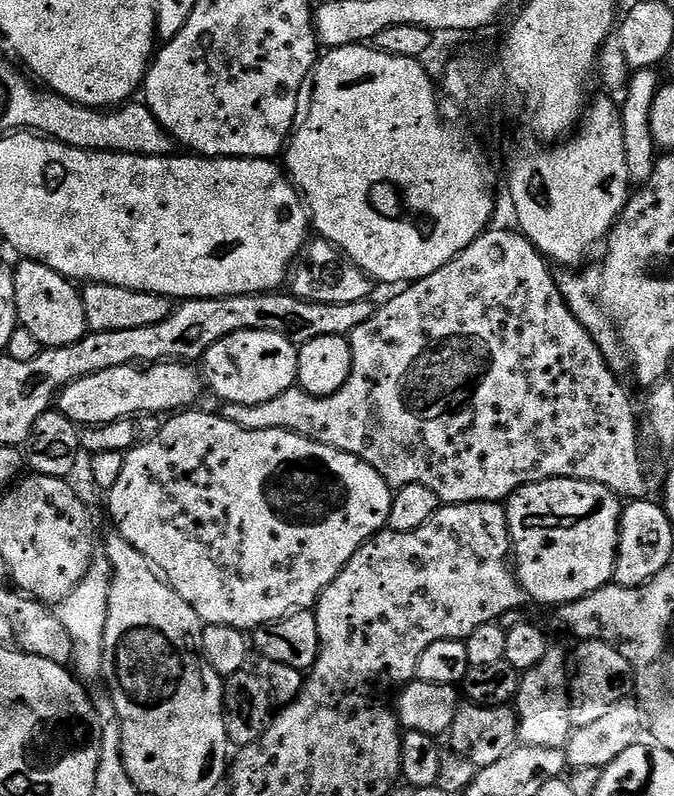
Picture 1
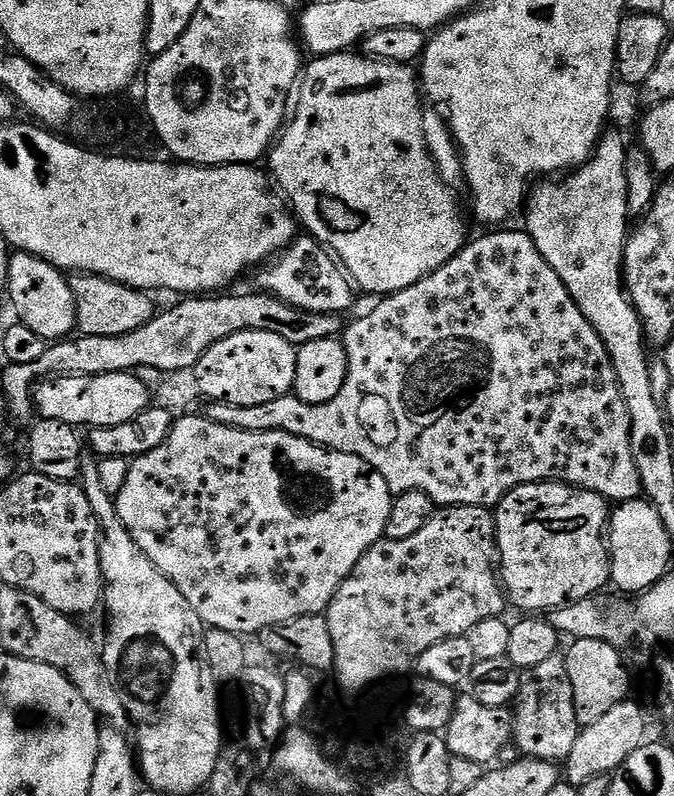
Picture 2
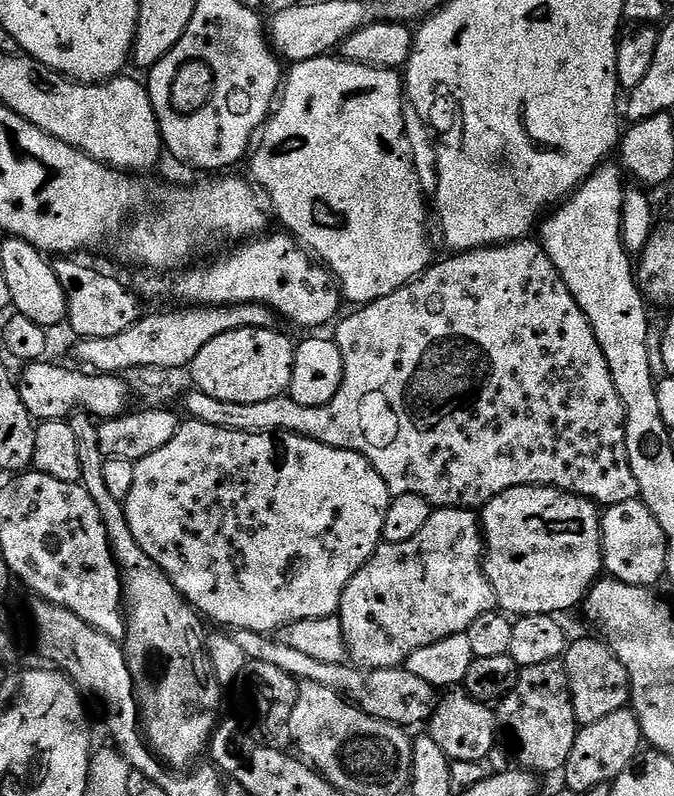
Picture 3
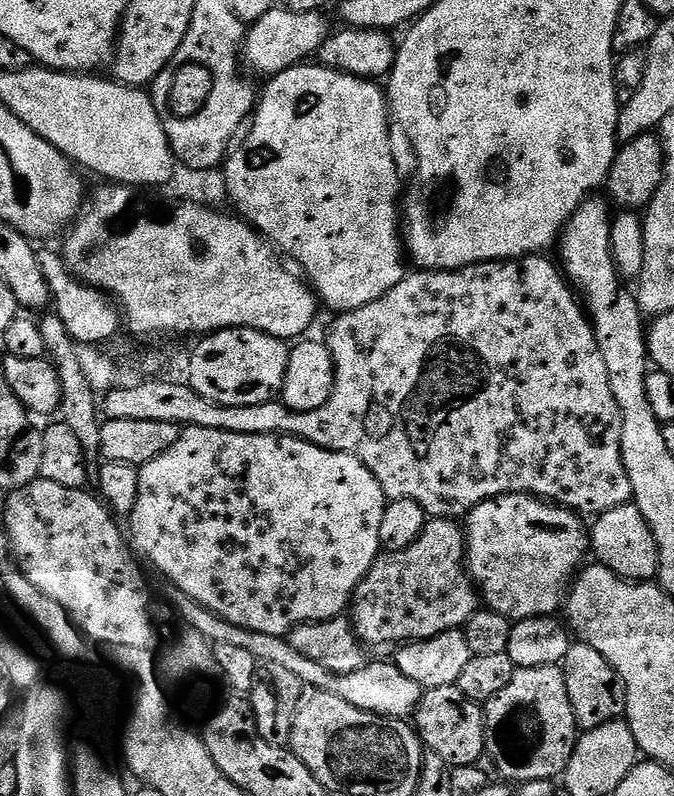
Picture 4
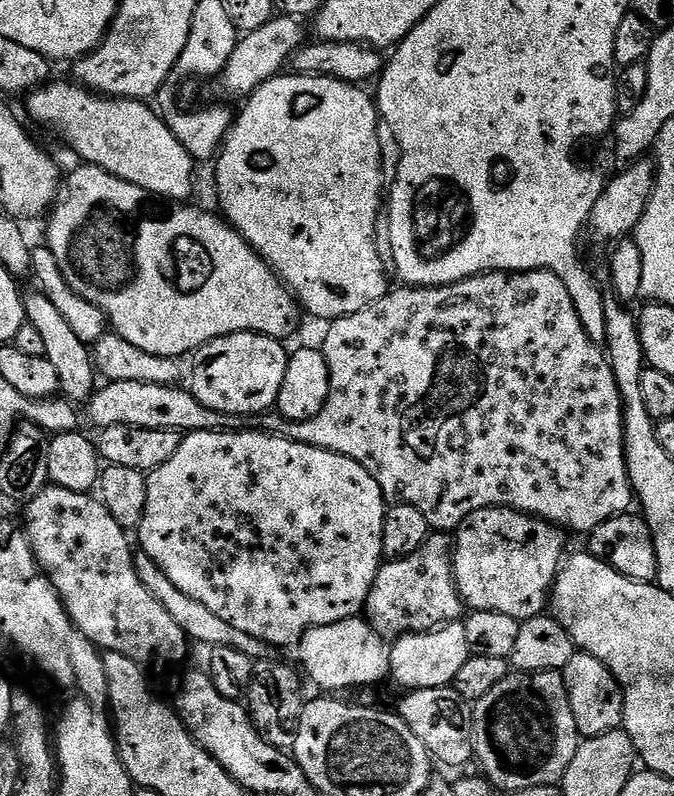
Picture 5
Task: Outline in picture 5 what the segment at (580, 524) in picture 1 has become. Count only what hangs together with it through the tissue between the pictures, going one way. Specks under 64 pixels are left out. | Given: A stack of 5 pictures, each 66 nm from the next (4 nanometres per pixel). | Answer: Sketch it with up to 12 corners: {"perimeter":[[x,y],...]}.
{"perimeter":[[515,508],[455,529],[472,612],[521,622],[549,607],[565,529]]}

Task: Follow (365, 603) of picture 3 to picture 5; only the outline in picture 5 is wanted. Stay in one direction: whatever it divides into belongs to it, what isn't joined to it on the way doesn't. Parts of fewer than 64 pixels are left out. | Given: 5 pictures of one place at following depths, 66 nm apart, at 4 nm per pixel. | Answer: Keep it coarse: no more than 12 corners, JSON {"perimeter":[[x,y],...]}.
{"perimeter":[[447,535],[381,563],[366,605],[378,635],[465,615]]}

